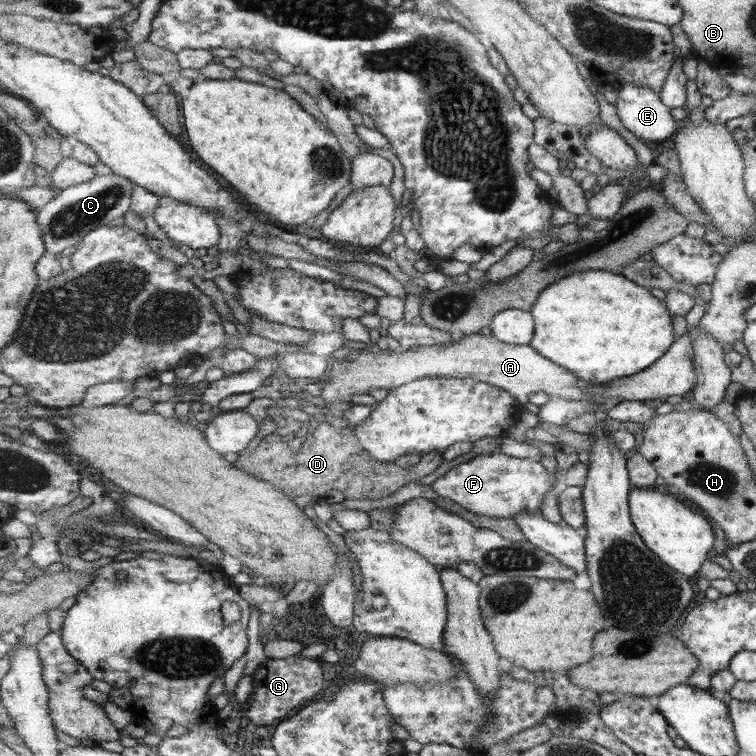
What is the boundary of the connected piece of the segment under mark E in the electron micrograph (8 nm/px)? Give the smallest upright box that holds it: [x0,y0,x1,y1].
[615,85,683,145]

